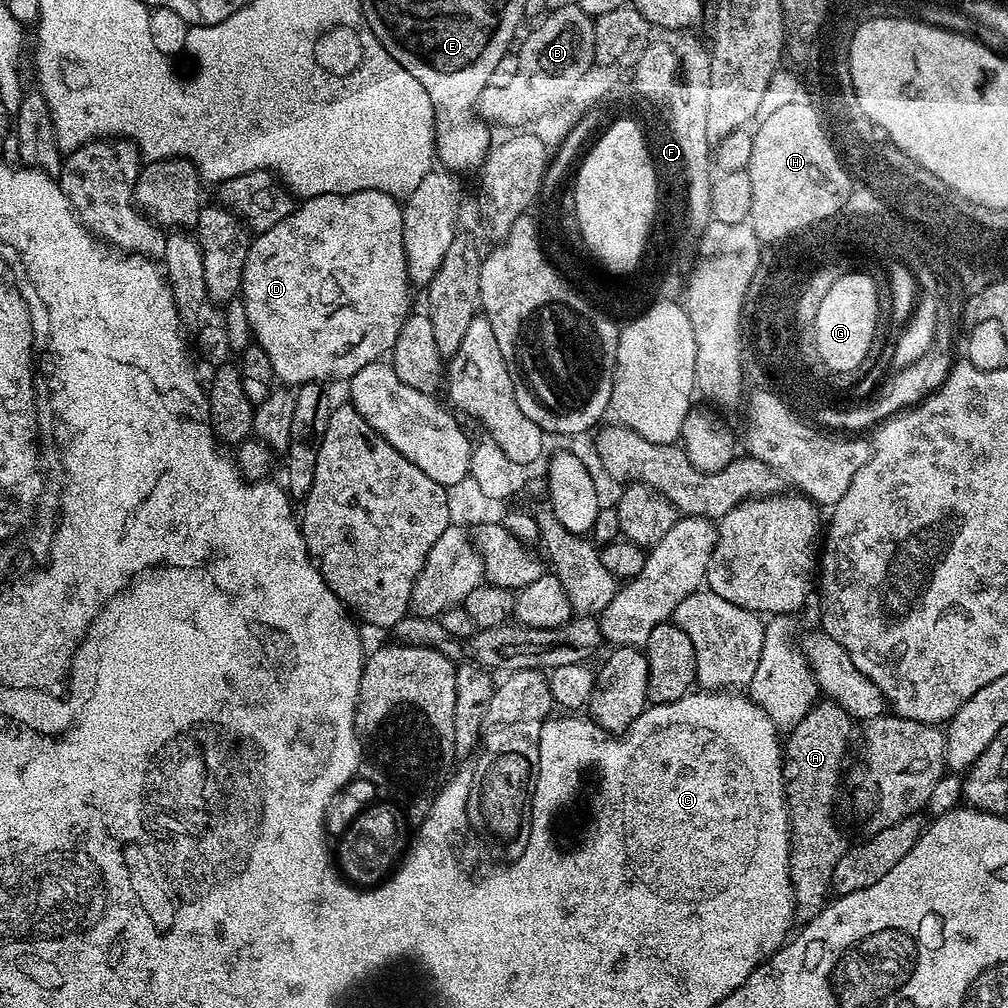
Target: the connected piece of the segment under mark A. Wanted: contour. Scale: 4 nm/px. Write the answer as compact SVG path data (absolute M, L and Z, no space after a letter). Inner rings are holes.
M824 698L813 704L812 709L798 722L786 738L786 765L784 778L788 797L788 832L792 835L790 846L790 882L792 883L792 903L797 921L813 920L825 904L829 903L832 892L834 866L842 858L846 847L844 832L836 821L836 787L842 783L842 769L845 767L844 751L848 748L848 739L852 736L854 721L842 706L833 700Z

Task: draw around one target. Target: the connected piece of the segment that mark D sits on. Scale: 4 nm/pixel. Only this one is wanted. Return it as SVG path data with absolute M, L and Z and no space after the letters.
M362 190L354 194L322 194L321 196L309 196L303 202L297 203L288 216L282 217L276 225L271 226L265 232L259 233L249 243L248 257L242 270L242 282L239 295L246 308L246 318L250 320L250 330L254 344L261 347L270 358L272 375L281 385L299 386L302 384L315 384L324 380L347 381L362 366L375 364L383 354L391 353L395 346L395 340L403 328L404 321L410 315L408 308L408 267L406 266L406 254L402 242L402 204L397 197L390 194L382 194L378 190Z

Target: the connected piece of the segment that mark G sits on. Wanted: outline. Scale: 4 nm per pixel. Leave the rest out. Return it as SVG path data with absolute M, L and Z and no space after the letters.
M846 272L834 282L818 306L817 354L825 356L834 366L852 366L856 370L867 358L876 340L876 323L880 320L880 292L876 285L875 279Z

